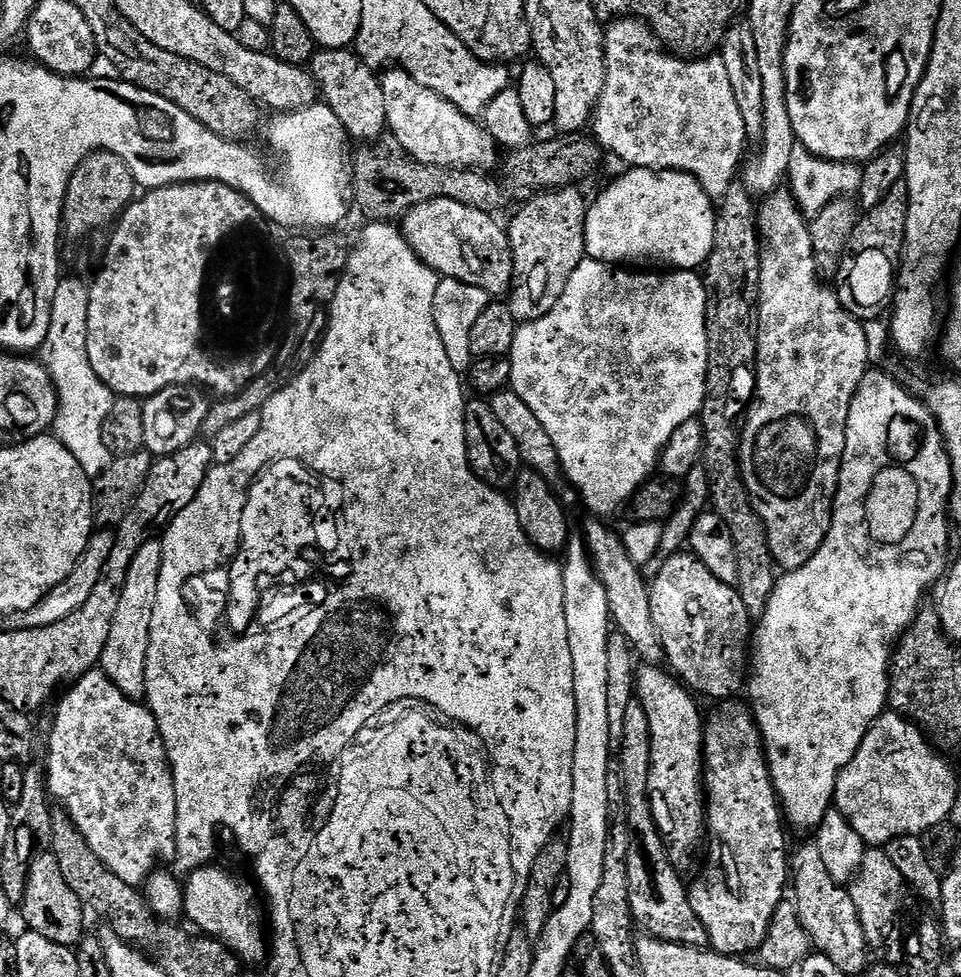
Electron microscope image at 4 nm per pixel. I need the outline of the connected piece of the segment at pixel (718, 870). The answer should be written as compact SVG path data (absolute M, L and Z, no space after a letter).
M751 711L716 712L709 720L707 717L702 783L706 789L706 833L710 840L710 864L702 876L691 884L689 900L694 914L697 914L708 932L711 949L725 956L744 956L748 954L747 950L755 952L763 945L777 906L785 899L784 887L790 884L782 808L772 786L772 773L768 770L768 757L760 726Z

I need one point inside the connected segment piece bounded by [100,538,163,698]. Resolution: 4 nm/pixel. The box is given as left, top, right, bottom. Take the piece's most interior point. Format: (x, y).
(125, 655)

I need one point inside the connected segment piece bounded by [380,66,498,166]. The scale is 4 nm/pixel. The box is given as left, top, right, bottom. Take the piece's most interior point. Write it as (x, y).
(433, 131)

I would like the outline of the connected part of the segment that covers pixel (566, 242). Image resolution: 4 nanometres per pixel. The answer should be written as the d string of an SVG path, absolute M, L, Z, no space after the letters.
M579 187L545 190L532 200L510 224L512 245L512 289L510 307L517 322L537 320L562 298L570 282L570 274L586 259L584 251L584 219L588 204Z

